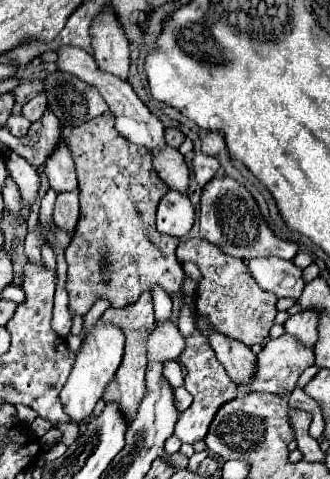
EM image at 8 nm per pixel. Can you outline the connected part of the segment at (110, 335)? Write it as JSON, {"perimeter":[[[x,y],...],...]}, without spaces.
{"perimeter":[[[98,321],[94,333],[84,337],[80,353],[76,357],[76,363],[72,367],[72,373],[70,373],[66,385],[64,385],[62,393],[60,393],[60,401],[62,401],[62,407],[64,407],[66,415],[70,417],[70,423],[78,425],[88,415],[92,415],[94,405],[102,399],[102,395],[104,395],[106,387],[110,385],[116,369],[120,367],[122,353],[124,353],[124,335],[122,335],[122,331],[118,327],[114,327],[110,323]]]}

